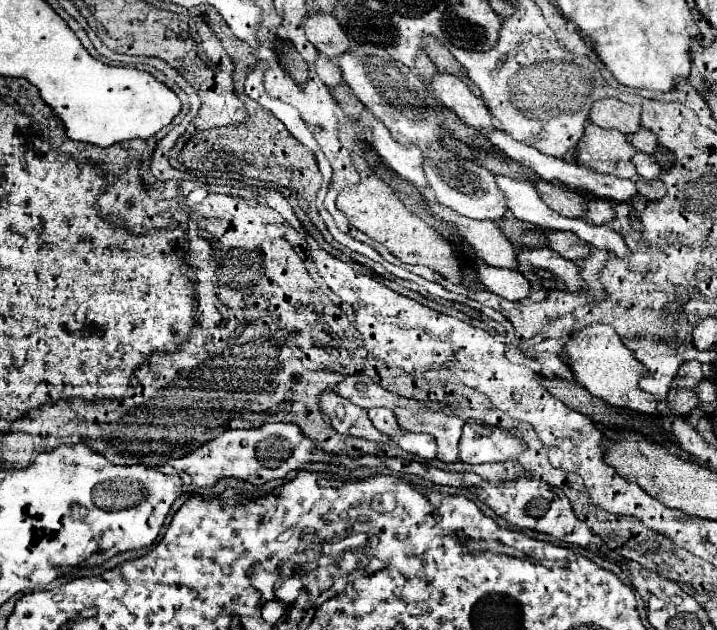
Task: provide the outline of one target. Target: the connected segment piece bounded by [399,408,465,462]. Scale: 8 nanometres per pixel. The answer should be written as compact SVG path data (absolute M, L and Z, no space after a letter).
M401 408L401 422L403 432L427 432L437 438L441 448L441 460L443 462L457 462L457 442L461 436L463 420L449 414L449 412L411 412L407 408Z

